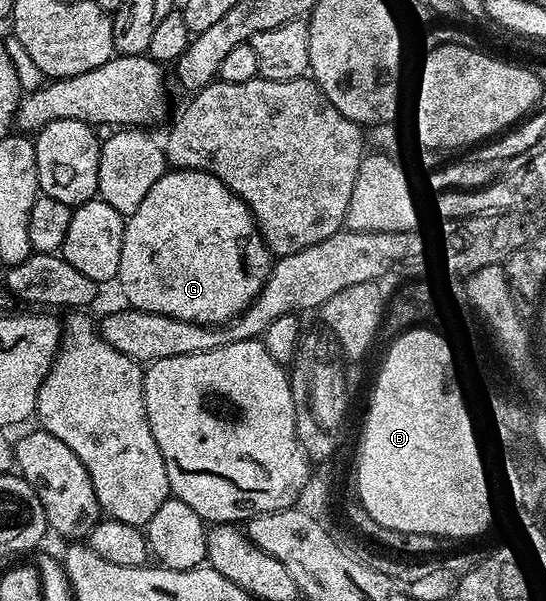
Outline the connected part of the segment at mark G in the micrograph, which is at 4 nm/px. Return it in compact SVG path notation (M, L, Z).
M170 168L147 191L143 203L135 207L133 213L128 214L125 230L123 231L123 243L119 255L119 271L115 278L116 284L121 284L121 293L126 297L128 304L134 309L142 309L155 315L167 315L171 319L181 319L187 323L196 325L221 325L230 321L235 315L239 315L253 301L257 292L265 283L265 274L271 264L271 254L265 247L261 234L254 222L252 213L241 200L226 187L218 177L210 173L203 173L195 169Z

